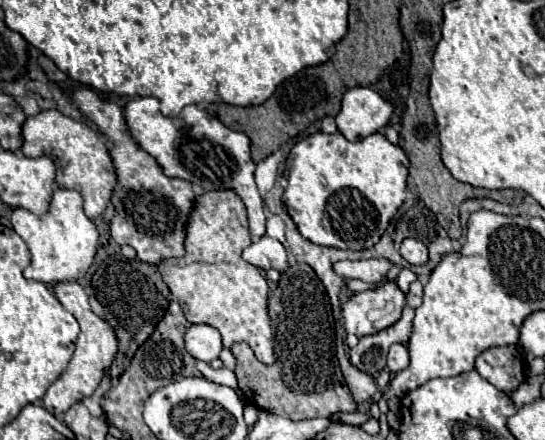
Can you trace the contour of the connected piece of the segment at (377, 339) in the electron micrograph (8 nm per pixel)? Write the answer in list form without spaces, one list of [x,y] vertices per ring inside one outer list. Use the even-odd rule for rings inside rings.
[[[404,306],[402,318],[394,326],[390,326],[378,334],[360,338],[360,342],[354,348],[350,348],[352,366],[356,366],[358,370],[362,370],[370,376],[376,376],[380,370],[384,370],[388,348],[394,342],[402,342],[402,344],[408,342],[412,318],[414,318],[414,310],[410,306]]]

